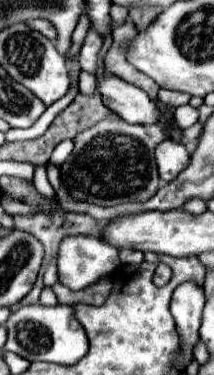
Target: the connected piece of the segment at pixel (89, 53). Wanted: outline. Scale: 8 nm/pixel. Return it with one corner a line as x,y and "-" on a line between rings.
88,31
86,43
84,43
84,47
80,51
80,57
78,57
82,71
96,75
96,71
102,67
100,49
102,49
102,37
98,37
94,31

